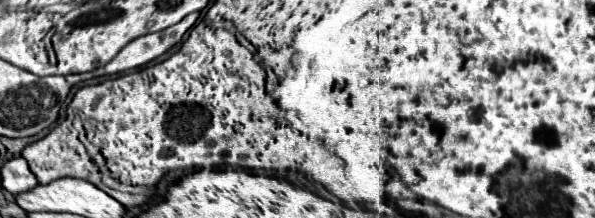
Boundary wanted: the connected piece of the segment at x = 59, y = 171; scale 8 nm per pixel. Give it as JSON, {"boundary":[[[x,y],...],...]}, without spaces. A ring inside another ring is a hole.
{"boundary":[[[70,106],[70,114],[68,114],[68,118],[62,124],[58,124],[46,138],[26,146],[22,150],[22,156],[28,160],[28,166],[36,174],[40,184],[50,184],[50,182],[54,182],[58,178],[82,178],[82,180],[90,178],[92,184],[96,184],[102,190],[110,192],[112,188],[108,188],[102,182],[98,182],[98,166],[92,162],[90,154],[86,154],[86,148],[78,140],[78,130],[74,128],[72,118],[74,118],[74,106]],[[56,140],[58,140],[58,144],[56,144]]]}

